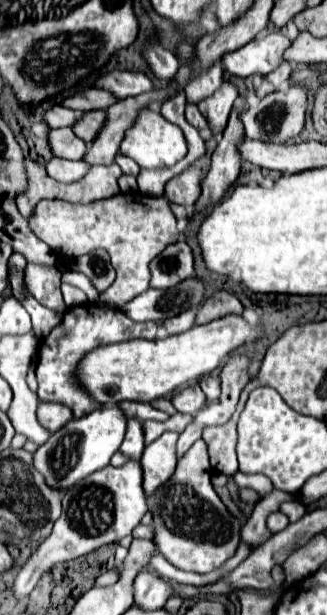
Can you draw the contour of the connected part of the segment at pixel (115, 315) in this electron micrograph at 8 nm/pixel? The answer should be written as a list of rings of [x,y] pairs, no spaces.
[[[85,303],[77,307],[69,307],[61,323],[41,341],[39,345],[39,363],[37,363],[37,381],[39,389],[37,395],[43,401],[57,401],[67,407],[71,407],[75,417],[81,417],[93,409],[99,407],[75,381],[75,367],[81,357],[95,349],[97,345],[109,345],[109,343],[121,343],[129,339],[155,339],[157,335],[157,323],[143,321],[135,323],[131,321],[121,309],[103,309],[97,303]]]

